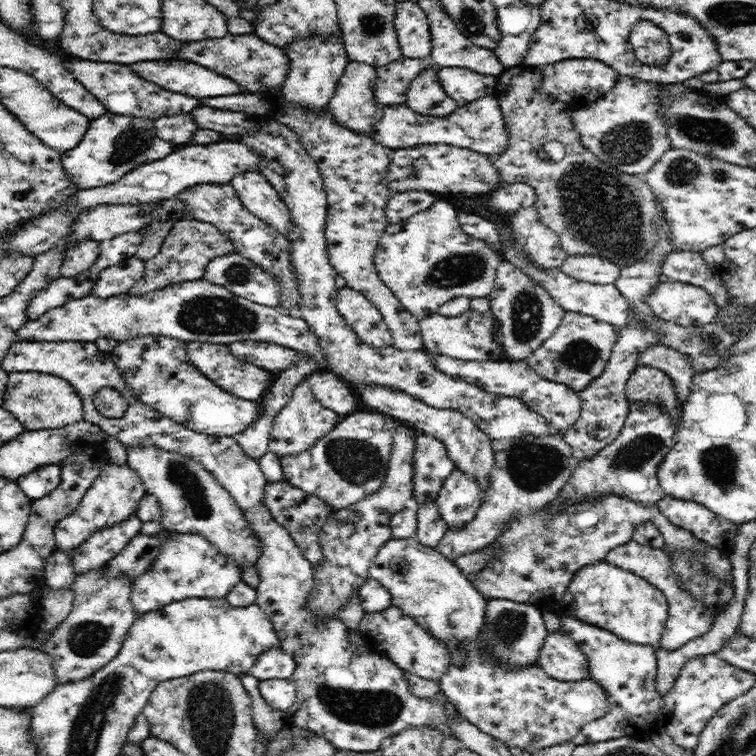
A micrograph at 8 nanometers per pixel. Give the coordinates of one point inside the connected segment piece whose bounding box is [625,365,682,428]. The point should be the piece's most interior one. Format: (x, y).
(648, 385)

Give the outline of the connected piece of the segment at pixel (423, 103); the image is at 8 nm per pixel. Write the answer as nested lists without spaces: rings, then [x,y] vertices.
[[[430,66],[411,80],[405,104],[414,112],[426,116],[448,116],[458,108],[454,99],[446,94],[437,72],[438,69]]]

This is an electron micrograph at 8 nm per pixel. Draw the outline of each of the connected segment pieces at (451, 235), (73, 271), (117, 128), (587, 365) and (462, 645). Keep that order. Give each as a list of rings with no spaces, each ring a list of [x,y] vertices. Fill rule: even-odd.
[[[439,197],[427,210],[410,216],[398,224],[389,224],[375,250],[375,266],[384,284],[396,295],[405,309],[422,319],[438,313],[438,308],[456,296],[484,298],[493,290],[498,266],[505,260],[486,242],[466,234],[458,220],[459,209],[448,197]]]
[[[80,240],[65,246],[61,277],[72,278],[90,269],[98,259],[99,243],[96,240]]]
[[[106,112],[100,118],[90,121],[90,126],[77,147],[61,153],[61,163],[80,189],[96,188],[120,180],[143,164],[163,159],[174,149],[176,146],[173,141],[157,135],[154,120],[122,112]]]
[[[566,311],[558,329],[538,349],[534,349],[526,361],[542,378],[566,384],[579,393],[594,377],[602,374],[616,342],[618,330],[613,324],[581,312]]]
[[[415,537],[392,538],[382,544],[379,552],[371,558],[368,575],[375,578],[390,591],[391,604],[403,614],[410,615],[426,634],[445,644],[449,661],[440,678],[441,691],[456,708],[458,715],[510,747],[520,747],[534,753],[542,748],[573,741],[582,726],[602,718],[608,712],[607,696],[594,680],[558,681],[550,677],[538,664],[512,665],[490,663],[479,650],[479,634],[484,624],[488,599],[470,582],[462,571],[454,566],[441,552],[424,546]]]

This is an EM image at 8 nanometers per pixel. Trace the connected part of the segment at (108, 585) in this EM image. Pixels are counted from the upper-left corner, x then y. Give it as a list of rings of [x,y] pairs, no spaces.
[[[99,570],[76,576],[71,587],[75,596],[72,610],[66,620],[49,636],[44,646],[44,654],[50,658],[51,666],[54,667],[56,686],[89,679],[94,676],[94,672],[105,667],[115,656],[118,656],[129,628],[138,617],[130,600],[133,581],[128,578],[109,578],[109,576],[103,576]]]

